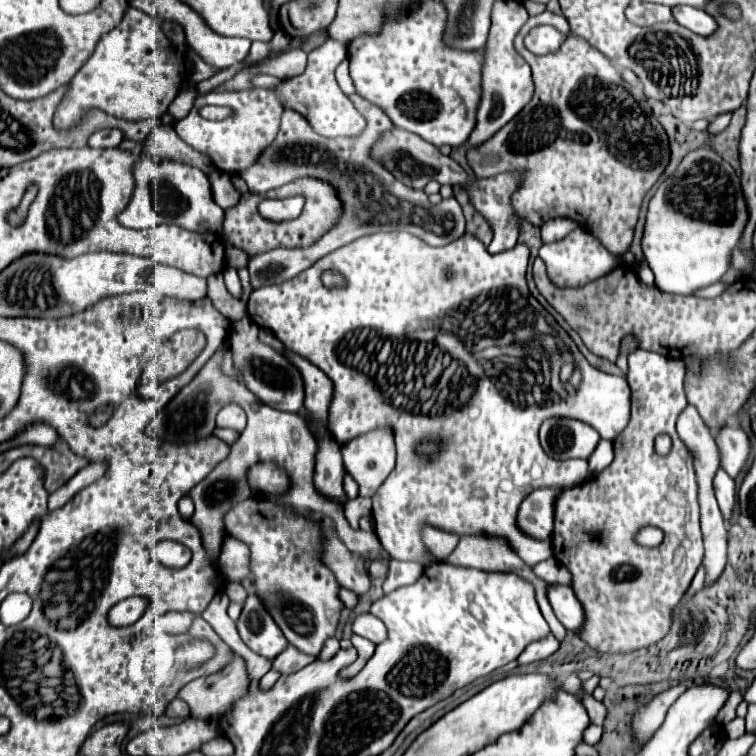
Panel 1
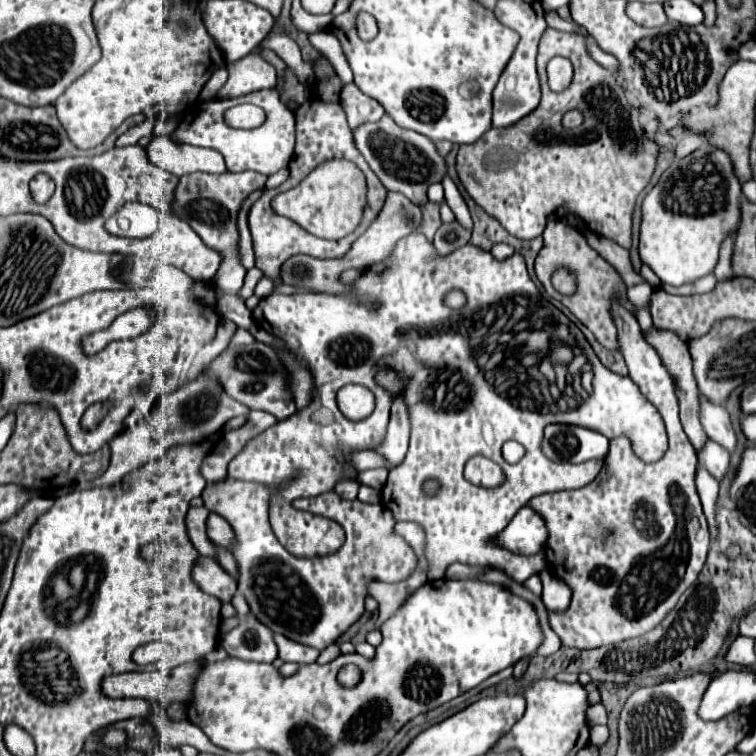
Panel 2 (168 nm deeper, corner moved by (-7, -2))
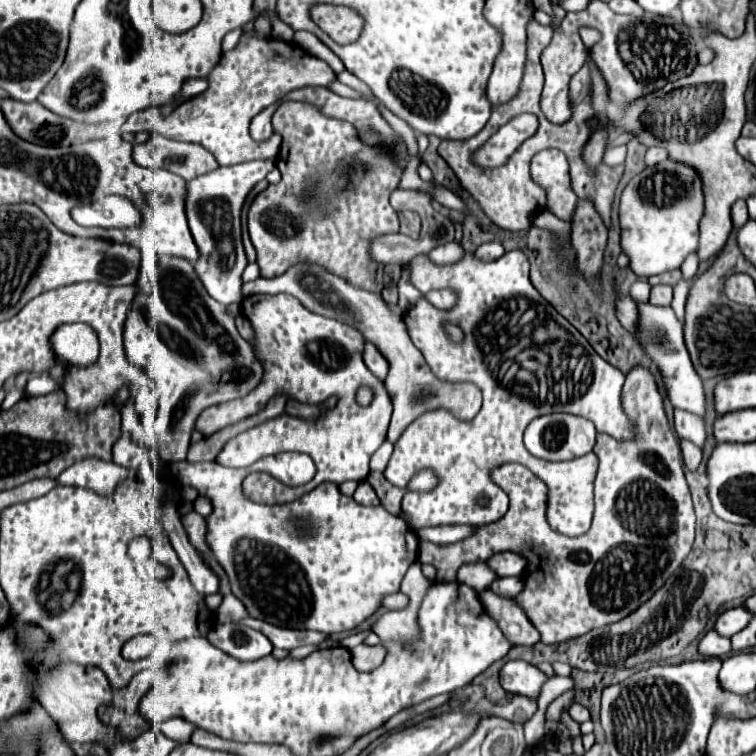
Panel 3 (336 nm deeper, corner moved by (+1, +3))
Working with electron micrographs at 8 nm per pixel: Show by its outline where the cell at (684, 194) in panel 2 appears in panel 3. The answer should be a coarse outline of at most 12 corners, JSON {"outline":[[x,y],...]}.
{"outline":[[671,158],[623,190],[621,248],[637,276],[699,248],[699,172]]}

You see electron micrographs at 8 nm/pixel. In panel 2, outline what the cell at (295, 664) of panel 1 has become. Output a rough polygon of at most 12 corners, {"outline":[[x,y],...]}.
{"outline":[[273,635],[279,657],[295,663],[315,663],[319,651]]}

